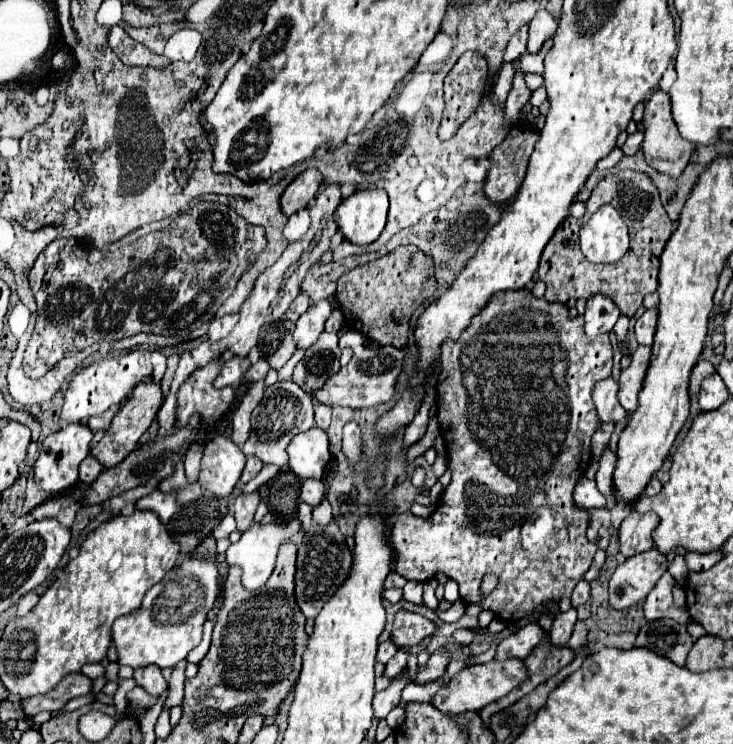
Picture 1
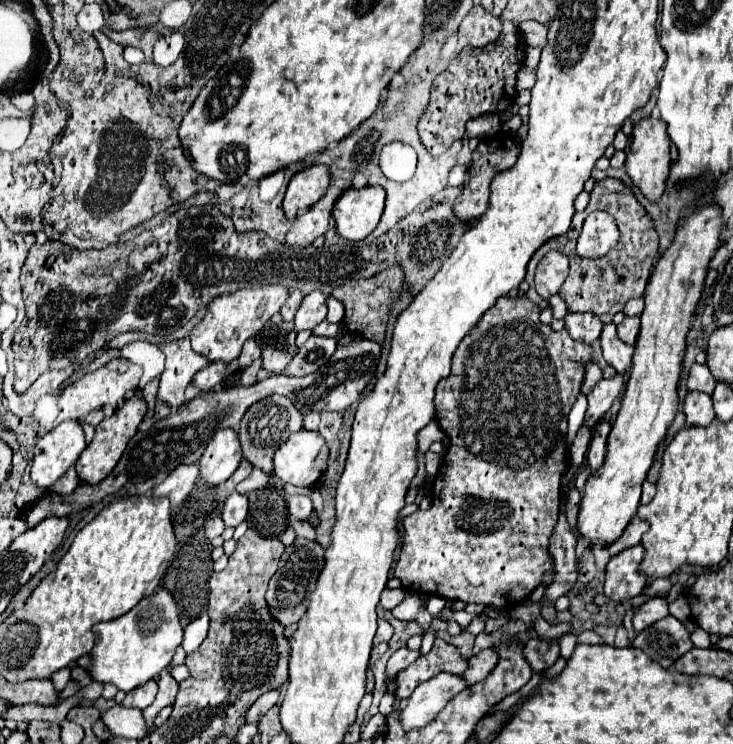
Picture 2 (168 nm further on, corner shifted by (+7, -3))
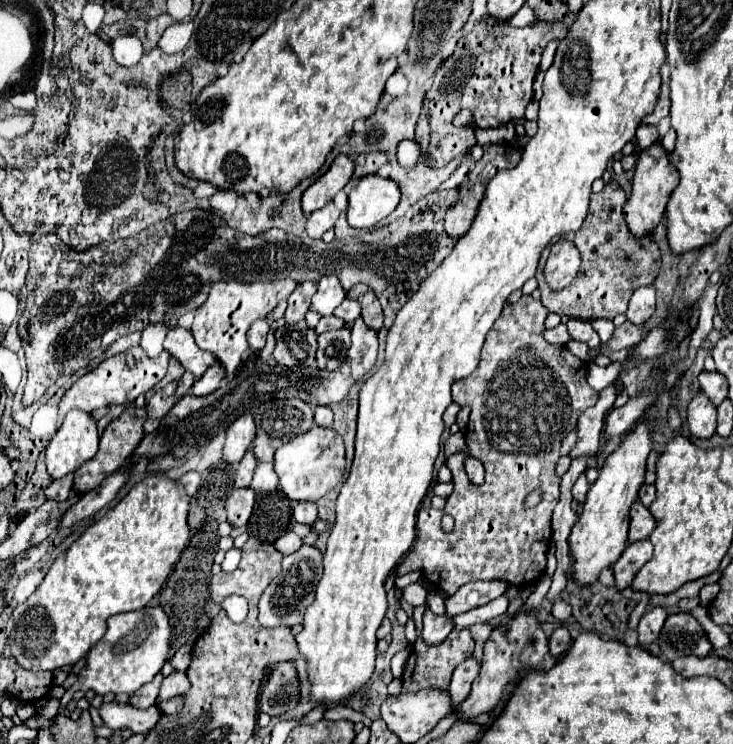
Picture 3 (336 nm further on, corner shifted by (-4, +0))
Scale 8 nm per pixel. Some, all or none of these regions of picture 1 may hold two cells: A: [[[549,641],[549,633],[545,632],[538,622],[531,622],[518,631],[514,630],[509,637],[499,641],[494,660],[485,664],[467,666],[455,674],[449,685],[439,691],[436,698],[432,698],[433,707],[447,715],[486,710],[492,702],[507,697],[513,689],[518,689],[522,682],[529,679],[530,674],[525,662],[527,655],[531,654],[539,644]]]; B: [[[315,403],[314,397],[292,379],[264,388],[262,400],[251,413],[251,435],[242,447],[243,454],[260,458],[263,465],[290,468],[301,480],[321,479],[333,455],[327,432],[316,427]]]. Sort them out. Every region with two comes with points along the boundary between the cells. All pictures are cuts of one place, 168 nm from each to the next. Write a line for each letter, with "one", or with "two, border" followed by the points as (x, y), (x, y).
A: two, border (494, 659), (501, 660), (513, 656), (524, 659)
B: two, border (315, 427), (300, 431), (289, 442), (286, 450), (288, 455), (287, 467)

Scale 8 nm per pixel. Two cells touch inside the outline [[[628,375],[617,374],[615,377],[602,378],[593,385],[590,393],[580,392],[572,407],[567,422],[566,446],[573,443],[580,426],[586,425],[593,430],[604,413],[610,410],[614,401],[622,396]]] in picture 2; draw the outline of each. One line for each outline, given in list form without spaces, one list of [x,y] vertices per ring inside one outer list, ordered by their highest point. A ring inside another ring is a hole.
[[[617,374],[615,377],[602,378],[596,385],[593,385],[590,393],[587,394],[587,409],[583,425],[593,430],[604,413],[610,410],[614,401],[622,396],[627,384],[628,375]]]
[[[580,392],[580,395],[578,395],[576,402],[574,402],[574,406],[570,411],[569,419],[567,422],[567,434],[565,437],[567,447],[573,443],[574,438],[576,438],[576,434],[578,434],[578,431],[580,430],[580,426],[583,425],[586,409],[587,394]]]

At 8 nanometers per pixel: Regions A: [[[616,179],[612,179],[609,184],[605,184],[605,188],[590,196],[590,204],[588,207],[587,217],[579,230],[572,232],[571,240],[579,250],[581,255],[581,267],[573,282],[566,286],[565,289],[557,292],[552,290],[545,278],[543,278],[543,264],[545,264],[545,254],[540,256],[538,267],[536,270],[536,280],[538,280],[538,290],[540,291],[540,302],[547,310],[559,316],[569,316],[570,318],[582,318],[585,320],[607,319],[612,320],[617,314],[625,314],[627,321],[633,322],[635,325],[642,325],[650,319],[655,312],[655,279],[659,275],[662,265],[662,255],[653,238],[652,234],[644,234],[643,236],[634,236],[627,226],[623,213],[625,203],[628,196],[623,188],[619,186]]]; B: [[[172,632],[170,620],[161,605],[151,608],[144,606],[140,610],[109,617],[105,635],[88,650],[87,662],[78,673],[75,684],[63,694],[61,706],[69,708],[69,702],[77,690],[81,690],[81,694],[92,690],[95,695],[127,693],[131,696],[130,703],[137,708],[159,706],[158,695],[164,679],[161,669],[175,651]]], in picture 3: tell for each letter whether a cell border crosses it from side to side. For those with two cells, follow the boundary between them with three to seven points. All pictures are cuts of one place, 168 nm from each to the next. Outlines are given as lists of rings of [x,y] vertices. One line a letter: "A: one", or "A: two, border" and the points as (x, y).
A: two, border (653, 285), (642, 285), (630, 296), (625, 314)
B: two, border (160, 673), (158, 672), (130, 695)

